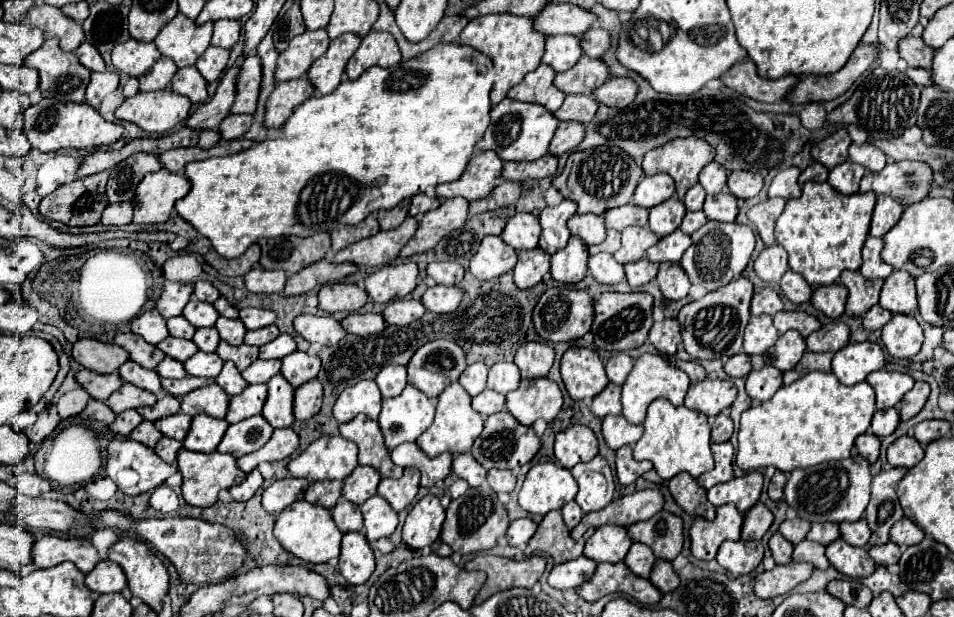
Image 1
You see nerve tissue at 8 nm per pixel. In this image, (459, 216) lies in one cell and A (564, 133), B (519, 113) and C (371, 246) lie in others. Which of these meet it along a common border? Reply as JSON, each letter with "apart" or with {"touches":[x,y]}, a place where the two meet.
{"A":"apart","B":"apart","C":{"touches":[409,239]}}

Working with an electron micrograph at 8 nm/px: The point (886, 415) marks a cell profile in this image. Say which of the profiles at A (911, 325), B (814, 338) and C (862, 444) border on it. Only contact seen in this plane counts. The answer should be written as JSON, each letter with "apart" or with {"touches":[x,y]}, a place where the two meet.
{"A":"apart","B":"apart","C":{"touches":[874,434]}}

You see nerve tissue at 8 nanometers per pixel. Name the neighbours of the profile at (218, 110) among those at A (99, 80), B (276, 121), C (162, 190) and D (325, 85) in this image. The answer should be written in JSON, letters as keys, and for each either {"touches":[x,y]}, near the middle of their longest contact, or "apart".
{"A":"apart","B":"apart","C":"apart","D":"apart"}

